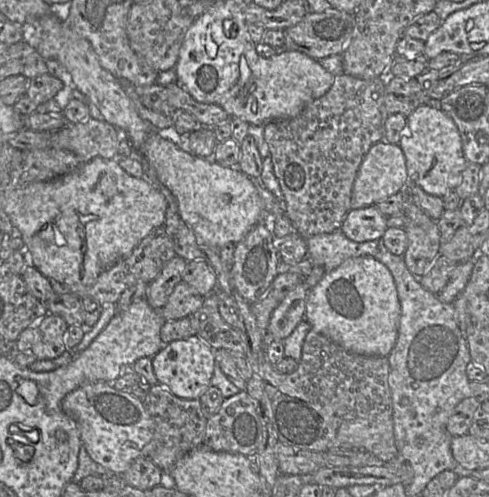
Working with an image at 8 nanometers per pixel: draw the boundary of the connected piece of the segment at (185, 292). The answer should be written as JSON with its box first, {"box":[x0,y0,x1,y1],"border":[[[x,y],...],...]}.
{"box":[160,281,204,321],"border":[[[181,281],[168,298],[166,305],[160,310],[164,321],[173,321],[190,317],[201,308],[204,297]]]}

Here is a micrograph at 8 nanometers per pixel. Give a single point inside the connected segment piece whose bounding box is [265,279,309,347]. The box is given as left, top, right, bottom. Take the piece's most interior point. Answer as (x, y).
(290, 311)

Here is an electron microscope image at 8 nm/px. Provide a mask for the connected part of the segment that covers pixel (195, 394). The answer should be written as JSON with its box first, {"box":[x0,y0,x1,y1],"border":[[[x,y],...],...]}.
{"box":[152,335,216,400],"border":[[[198,335],[165,344],[152,357],[152,367],[158,384],[166,387],[179,398],[186,400],[199,399],[212,386],[211,379],[216,361],[214,351]]]}

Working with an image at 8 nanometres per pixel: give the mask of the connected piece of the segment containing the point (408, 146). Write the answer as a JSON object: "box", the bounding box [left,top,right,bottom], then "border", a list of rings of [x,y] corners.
{"box":[398,105,468,197],"border":[[[421,105],[407,117],[407,128],[398,144],[405,156],[409,182],[438,197],[444,197],[455,190],[462,182],[462,174],[468,161],[453,119],[441,109]]]}

